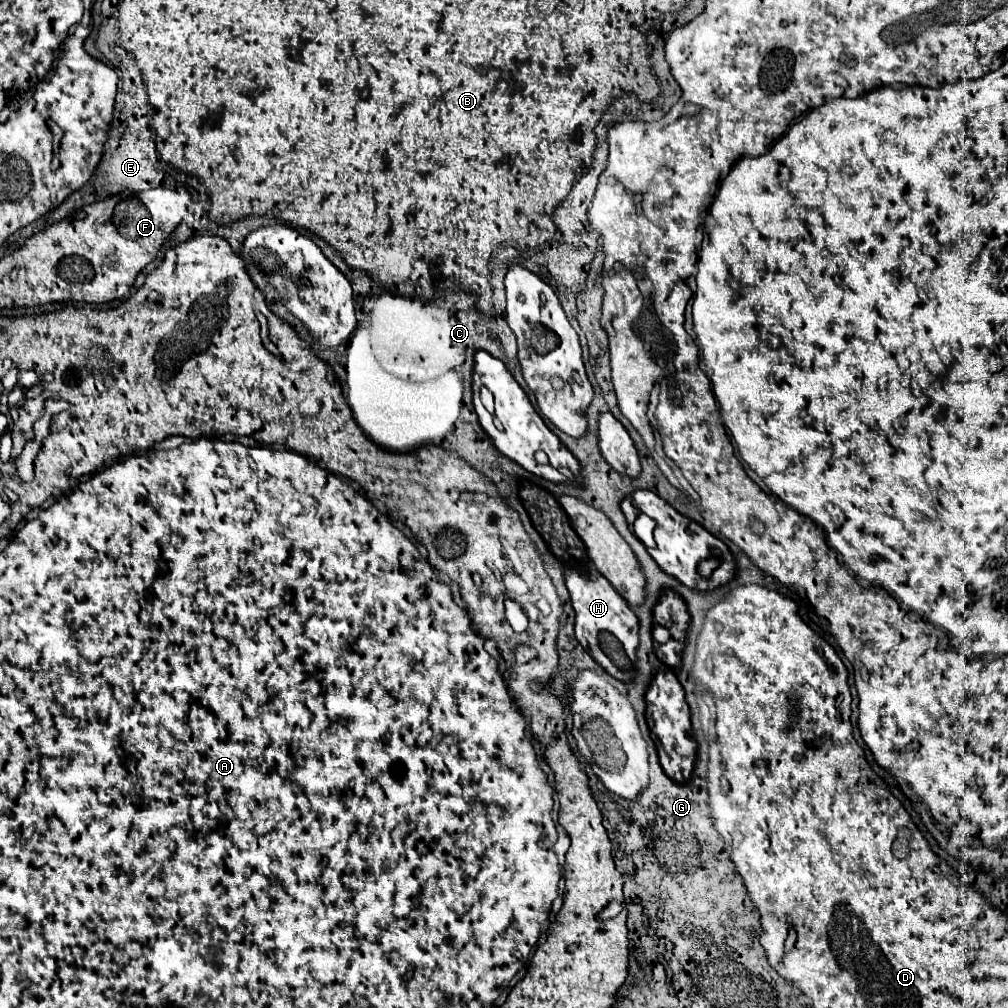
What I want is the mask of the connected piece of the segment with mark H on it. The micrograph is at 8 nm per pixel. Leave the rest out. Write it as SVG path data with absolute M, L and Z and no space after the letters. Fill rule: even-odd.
M565 565L565 583L567 583L569 595L571 595L571 605L573 605L575 615L577 615L575 617L575 635L577 635L577 641L615 679L629 681L631 675L625 673L625 671L621 671L617 665L613 665L613 661L601 651L597 635L599 635L599 631L611 631L623 643L625 653L629 655L629 659L635 661L635 649L637 649L637 643L639 643L639 637L637 637L639 619L637 619L637 615L629 609L627 601L613 589L613 585L595 567L591 567L591 579L585 579L581 571L569 569L569 565Z

